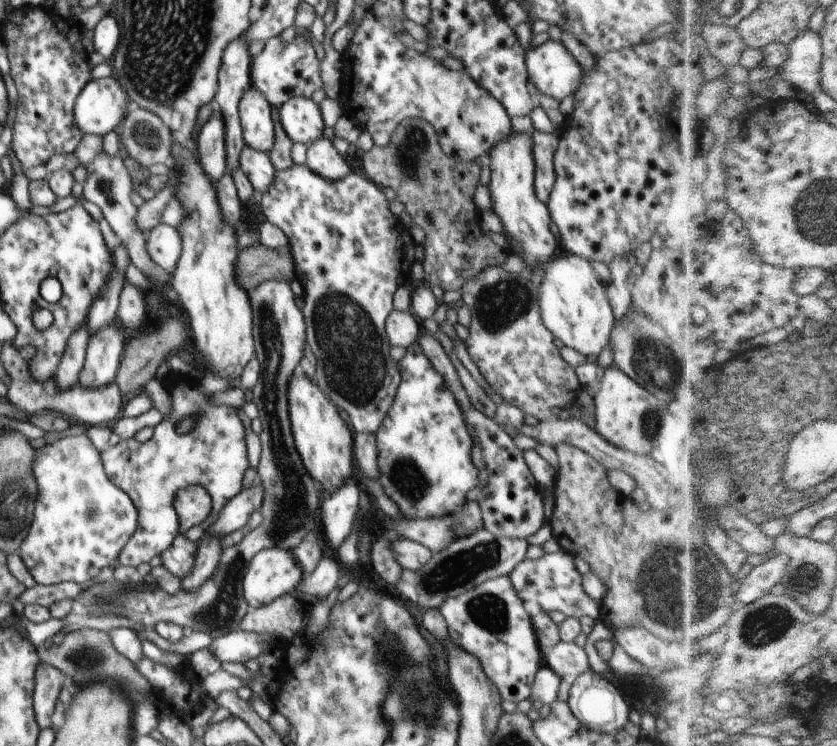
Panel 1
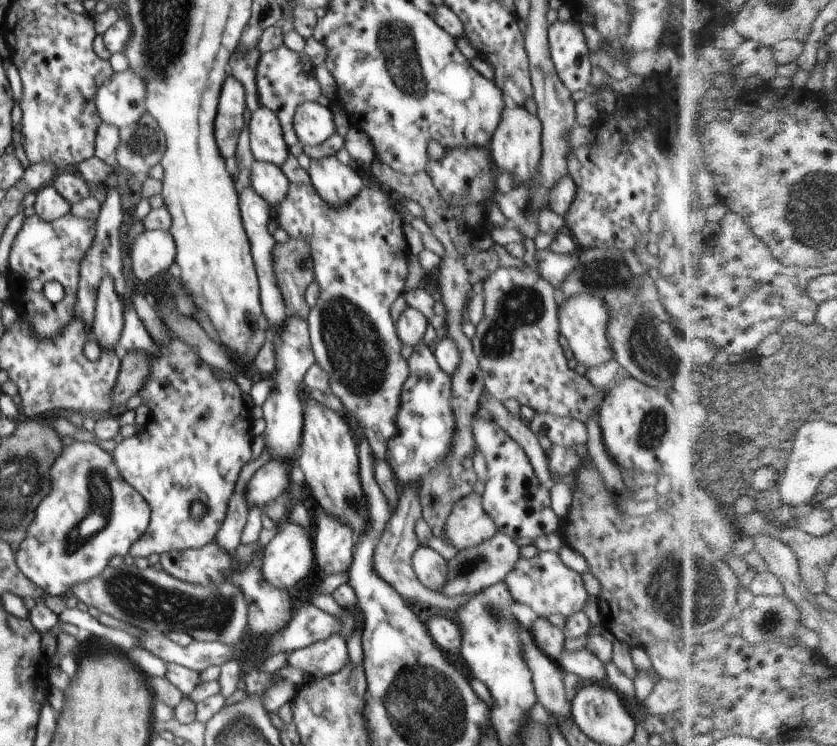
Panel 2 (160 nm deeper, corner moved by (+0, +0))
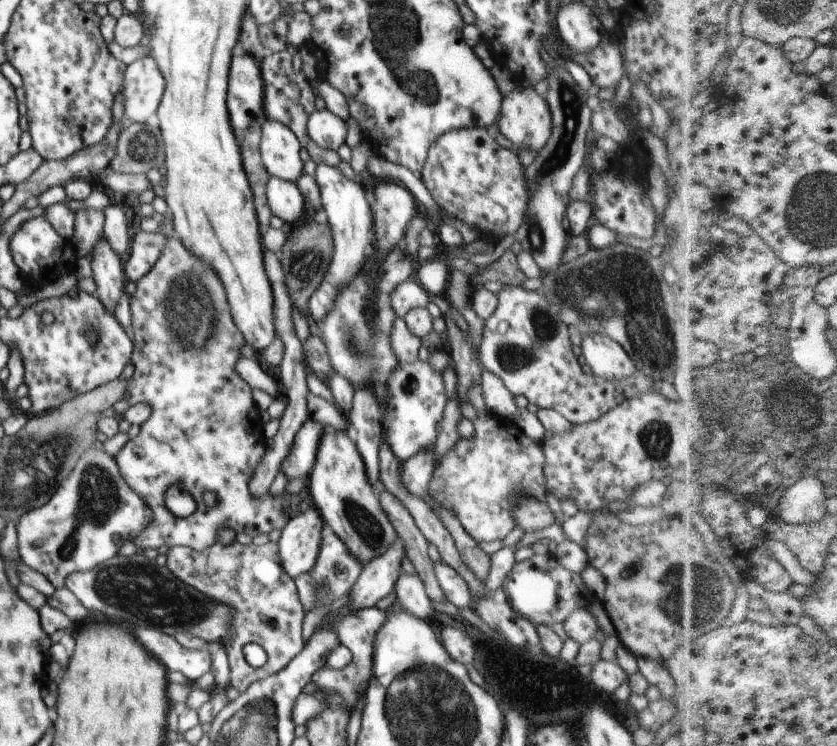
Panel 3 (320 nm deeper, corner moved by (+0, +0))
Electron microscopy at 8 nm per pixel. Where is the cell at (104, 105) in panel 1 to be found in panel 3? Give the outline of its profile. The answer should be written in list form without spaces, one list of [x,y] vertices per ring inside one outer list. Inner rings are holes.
[[[147,56],[128,64],[120,92],[124,96],[125,123],[146,123],[164,94],[164,76],[156,60]]]

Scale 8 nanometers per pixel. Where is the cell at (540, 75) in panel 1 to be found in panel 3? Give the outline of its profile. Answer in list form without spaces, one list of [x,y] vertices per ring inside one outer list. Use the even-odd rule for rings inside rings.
[[[564,2],[555,15],[561,44],[574,55],[588,54],[600,44],[602,26],[591,8],[582,2]]]

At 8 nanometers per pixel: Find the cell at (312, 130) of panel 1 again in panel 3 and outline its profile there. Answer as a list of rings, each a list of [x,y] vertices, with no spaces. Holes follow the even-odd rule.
[[[314,110],[308,116],[306,132],[321,148],[337,151],[346,141],[346,121],[330,110]]]

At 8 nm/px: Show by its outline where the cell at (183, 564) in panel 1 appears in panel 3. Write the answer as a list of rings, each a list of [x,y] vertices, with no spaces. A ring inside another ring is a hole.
[[[218,540],[201,552],[178,545],[170,547],[166,557],[166,568],[181,582],[216,602],[222,602],[232,612],[230,634],[226,636],[224,648],[230,664],[230,686],[240,693],[252,682],[281,672],[304,649],[302,625],[305,611],[294,580],[282,570],[276,542],[242,546],[234,542],[223,545]],[[250,643],[259,644],[266,651],[268,660],[264,666],[252,668],[246,662],[242,650]]]

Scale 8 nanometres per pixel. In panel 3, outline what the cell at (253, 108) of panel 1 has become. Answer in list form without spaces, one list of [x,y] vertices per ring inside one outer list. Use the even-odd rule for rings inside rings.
[[[262,119],[259,150],[269,175],[296,183],[304,166],[300,149],[300,142],[290,128],[271,119]]]

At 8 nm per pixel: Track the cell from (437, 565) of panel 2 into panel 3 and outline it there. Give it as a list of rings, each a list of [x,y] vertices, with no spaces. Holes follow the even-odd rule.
[[[434,562],[434,573],[446,602],[450,602],[458,608],[471,604],[470,588],[460,573],[444,562]]]

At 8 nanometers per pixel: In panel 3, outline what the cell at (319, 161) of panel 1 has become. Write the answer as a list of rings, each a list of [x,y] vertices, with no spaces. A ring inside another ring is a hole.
[[[318,164],[315,169],[315,180],[320,188],[320,205],[322,218],[329,224],[332,230],[333,256],[332,262],[322,283],[312,294],[308,302],[310,316],[316,324],[326,318],[326,312],[334,308],[334,302],[338,298],[338,292],[350,284],[360,272],[360,268],[366,262],[366,254],[373,247],[375,229],[373,228],[372,205],[366,199],[367,191],[359,179],[346,178],[336,166]]]

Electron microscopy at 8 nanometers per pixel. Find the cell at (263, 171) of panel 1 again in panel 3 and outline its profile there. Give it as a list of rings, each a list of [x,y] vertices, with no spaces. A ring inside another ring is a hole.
[[[270,175],[266,182],[266,200],[272,215],[282,219],[287,229],[300,224],[307,217],[306,201],[294,182]]]

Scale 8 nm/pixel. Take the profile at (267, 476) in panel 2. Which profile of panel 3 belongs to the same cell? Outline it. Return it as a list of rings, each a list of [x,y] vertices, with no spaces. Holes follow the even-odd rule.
[[[309,419],[294,436],[288,456],[284,458],[280,466],[288,481],[304,478],[310,472],[314,466],[314,460],[316,460],[318,442],[320,442],[325,428],[322,424]]]

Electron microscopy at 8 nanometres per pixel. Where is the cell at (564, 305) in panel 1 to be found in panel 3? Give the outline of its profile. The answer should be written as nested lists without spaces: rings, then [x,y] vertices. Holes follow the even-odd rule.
[[[603,333],[582,335],[582,355],[596,377],[621,380],[637,372],[620,344]]]

